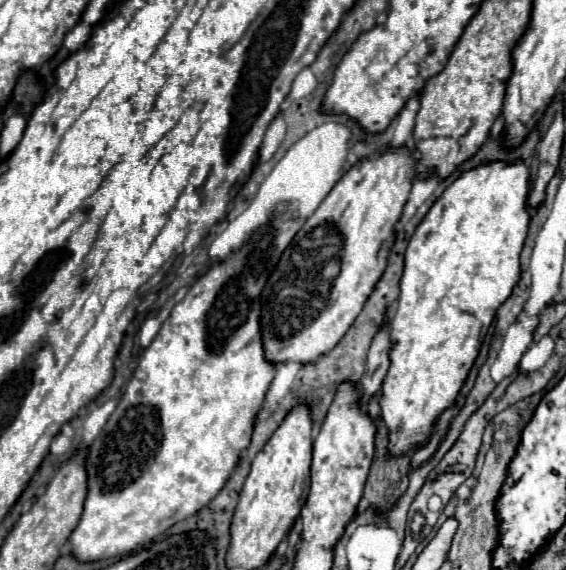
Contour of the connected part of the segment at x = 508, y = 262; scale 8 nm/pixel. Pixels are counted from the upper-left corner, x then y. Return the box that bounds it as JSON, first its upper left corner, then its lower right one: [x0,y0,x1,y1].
[382,162,528,456]

